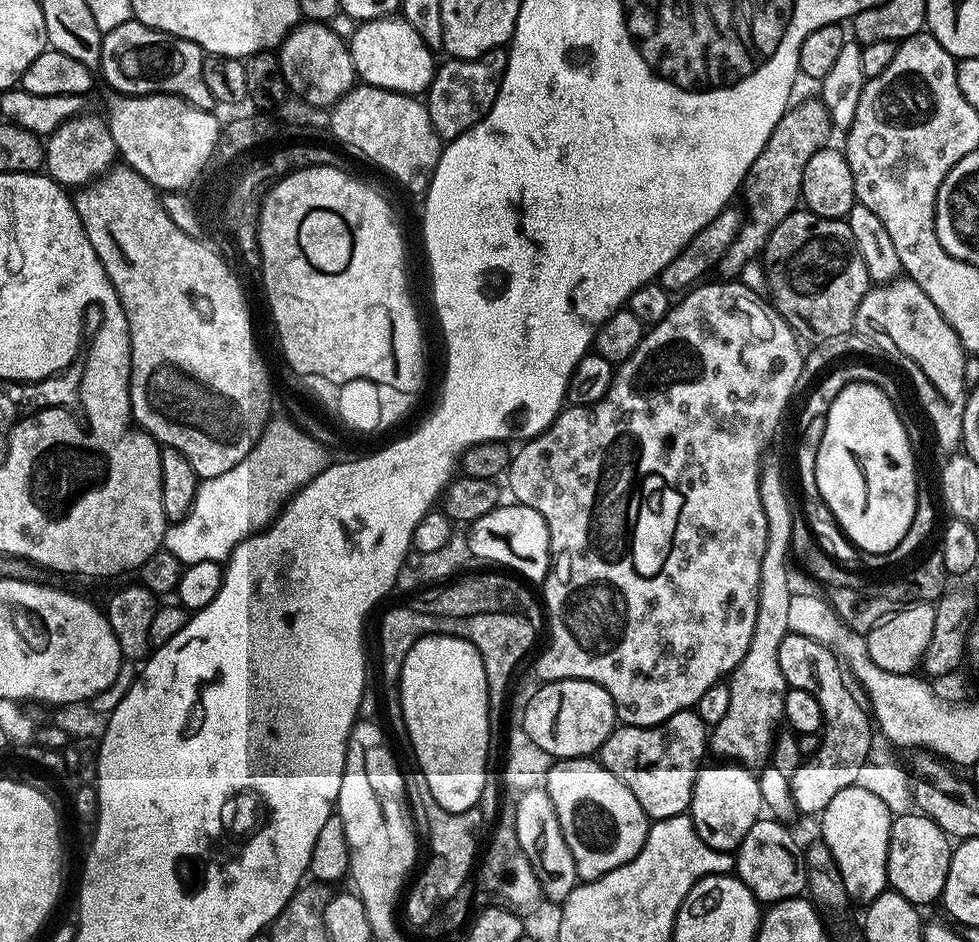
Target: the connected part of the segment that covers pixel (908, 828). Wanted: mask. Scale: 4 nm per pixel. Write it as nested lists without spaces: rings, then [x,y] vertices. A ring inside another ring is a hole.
[[[911,811],[905,816],[897,815],[892,821],[888,843],[888,888],[914,905],[925,906],[935,900],[937,903],[943,897],[954,844],[931,818]]]

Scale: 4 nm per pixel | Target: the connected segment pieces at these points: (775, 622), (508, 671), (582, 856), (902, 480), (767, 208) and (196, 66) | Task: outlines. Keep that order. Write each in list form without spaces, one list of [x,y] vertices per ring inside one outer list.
[[[768,530],[766,554],[762,556],[762,574],[758,586],[758,618],[754,622],[754,638],[750,638],[750,650],[738,662],[738,666],[727,677],[726,683],[730,690],[730,710],[726,718],[718,722],[710,732],[710,748],[720,758],[729,758],[744,766],[757,766],[769,759],[772,754],[772,741],[776,739],[778,729],[784,720],[784,699],[788,693],[788,683],[782,674],[782,666],[778,666],[778,646],[782,646],[782,638],[788,635],[786,618],[790,611],[790,598],[794,588],[788,585],[788,560],[790,561],[790,544],[776,544],[774,530]]]
[[[411,606],[392,608],[380,620],[380,656],[384,659],[384,700],[393,714],[400,711],[400,675],[402,662],[406,654],[423,636],[457,636],[468,640],[474,650],[482,658],[488,675],[488,717],[490,730],[494,734],[505,731],[504,703],[508,700],[508,687],[512,684],[512,675],[516,667],[524,660],[524,655],[532,648],[536,640],[537,625],[528,621],[524,616],[513,612],[498,614],[470,614],[462,618],[453,616],[435,616],[422,610],[414,610]]]
[[[599,759],[556,760],[548,771],[546,787],[550,800],[554,802],[558,826],[562,826],[566,846],[570,846],[570,854],[574,854],[576,875],[581,881],[591,882],[602,878],[602,874],[610,874],[610,870],[618,870],[618,866],[630,862],[638,854],[638,850],[642,850],[650,818],[642,810],[642,806],[638,806],[638,798],[634,798],[627,786],[617,776],[610,774],[610,770],[606,770]]]
[[[855,383],[846,385],[844,389],[834,398],[825,418],[825,433],[822,434],[821,445],[818,446],[818,458],[816,459],[816,491],[819,499],[824,499],[826,507],[832,511],[834,519],[840,523],[840,528],[860,547],[861,553],[877,552],[886,553],[894,550],[898,542],[907,537],[911,523],[914,522],[916,494],[918,484],[916,484],[916,456],[912,453],[912,444],[908,441],[908,432],[904,429],[904,424],[900,421],[897,405],[886,398],[886,394],[878,386],[873,384]]]
[[[819,99],[804,100],[793,103],[784,117],[774,126],[762,154],[750,166],[748,178],[742,188],[742,196],[748,199],[750,222],[743,223],[739,235],[720,259],[719,271],[724,271],[728,278],[739,277],[747,264],[753,263],[763,253],[770,234],[778,226],[778,222],[797,211],[802,197],[802,174],[806,170],[806,162],[819,148],[829,143],[828,135],[833,135],[832,120],[828,117],[823,103]]]
[[[133,18],[122,22],[114,30],[103,33],[99,71],[104,71],[104,80],[113,88],[113,93],[125,96],[150,96],[167,94],[180,96],[195,108],[217,107],[215,98],[202,78],[204,49],[189,40],[177,40],[153,28],[146,27]]]

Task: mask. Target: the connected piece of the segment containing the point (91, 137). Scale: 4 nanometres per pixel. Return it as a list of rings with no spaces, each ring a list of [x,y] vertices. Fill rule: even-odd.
[[[88,115],[73,116],[65,124],[58,126],[58,130],[54,130],[51,136],[47,137],[44,150],[46,172],[61,186],[91,184],[117,163],[116,143],[108,129],[107,119],[100,117],[99,120],[96,116]]]

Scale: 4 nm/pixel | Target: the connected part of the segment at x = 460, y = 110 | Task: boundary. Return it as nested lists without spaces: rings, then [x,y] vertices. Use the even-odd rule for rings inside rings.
[[[495,48],[473,60],[445,59],[437,67],[432,84],[426,93],[426,107],[430,122],[435,126],[441,141],[458,138],[470,130],[494,106],[500,83],[508,65],[508,53],[504,48]]]

